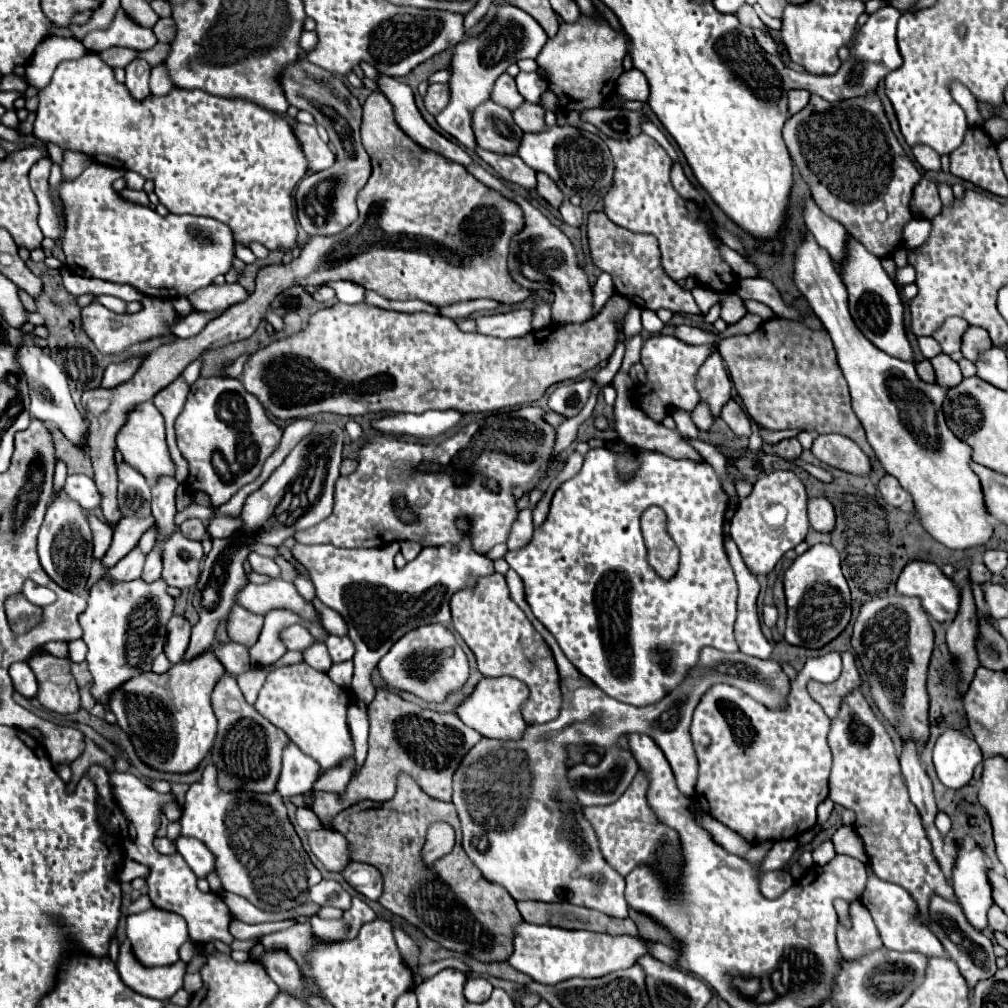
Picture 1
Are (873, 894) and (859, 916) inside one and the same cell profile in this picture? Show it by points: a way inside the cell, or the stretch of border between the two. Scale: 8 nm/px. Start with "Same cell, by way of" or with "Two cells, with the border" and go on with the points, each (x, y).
Two cells, with the border (859, 900), (860, 902), (863, 902), (863, 905), (866, 906), (866, 908), (871, 912), (875, 925), (878, 927), (880, 938), (884, 943), (884, 947)

